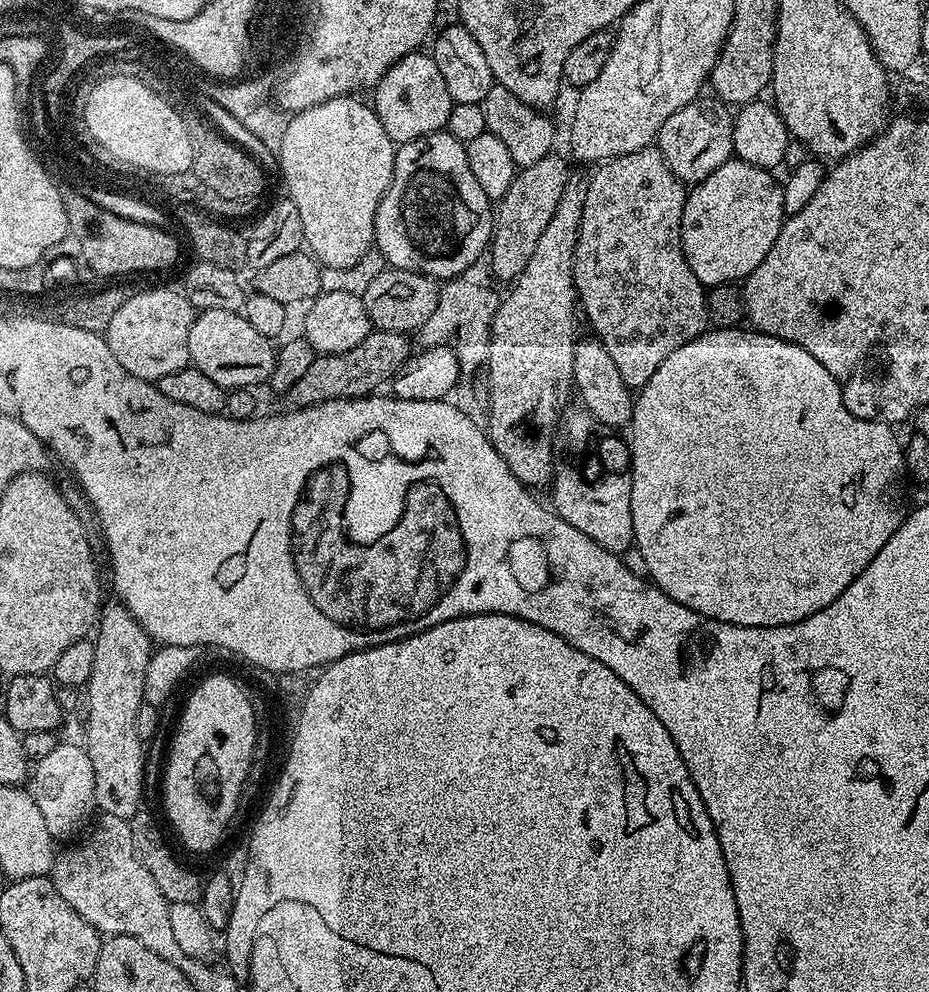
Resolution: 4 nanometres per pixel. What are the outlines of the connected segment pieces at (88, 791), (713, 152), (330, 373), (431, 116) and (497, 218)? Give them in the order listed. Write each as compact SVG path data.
M57 743L54 750L39 757L33 765L28 791L36 801L53 839L60 840L76 833L96 808L94 768L90 763L87 749L81 743Z
M716 98L704 99L694 99L686 106L682 106L682 110L670 114L670 118L666 118L658 137L660 153L666 158L670 170L688 186L699 184L701 180L714 174L718 166L722 166L734 156L732 150L734 116L729 105Z
M373 330L368 333L368 337L362 342L358 342L358 346L354 346L345 352L329 352L327 354L317 355L314 362L310 362L310 367L306 369L306 374L302 374L302 378L298 378L298 382L294 382L294 386L290 386L290 390L286 394L287 399L293 400L296 408L308 408L311 404L321 404L327 400L355 400L358 396L370 396L377 390L389 383L396 371L400 369L401 364L413 355L414 348L408 345L409 337L403 332L381 332Z
M420 50L412 52L390 66L371 93L370 104L376 109L378 122L382 122L382 130L386 130L392 143L397 146L409 144L448 127L453 106L450 90L446 90L446 82L431 55L424 53L423 56L422 53Z
M549 154L546 158L534 162L534 166L519 169L510 182L510 190L506 190L506 194L498 201L494 212L490 256L492 252L492 272L500 280L511 282L522 274L522 270L526 270L526 262L530 262L530 254L534 254L534 246L538 238L542 238L542 230L546 230L550 218L554 218L554 210L558 210L558 200L562 198L564 188L568 184L570 169L564 165L563 158L556 155Z

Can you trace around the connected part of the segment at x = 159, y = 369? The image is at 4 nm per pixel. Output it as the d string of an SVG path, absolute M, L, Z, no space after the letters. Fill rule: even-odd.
M148 288L145 292L132 292L108 319L106 339L110 354L134 378L159 382L166 374L189 367L188 339L193 319L194 309L183 291Z

